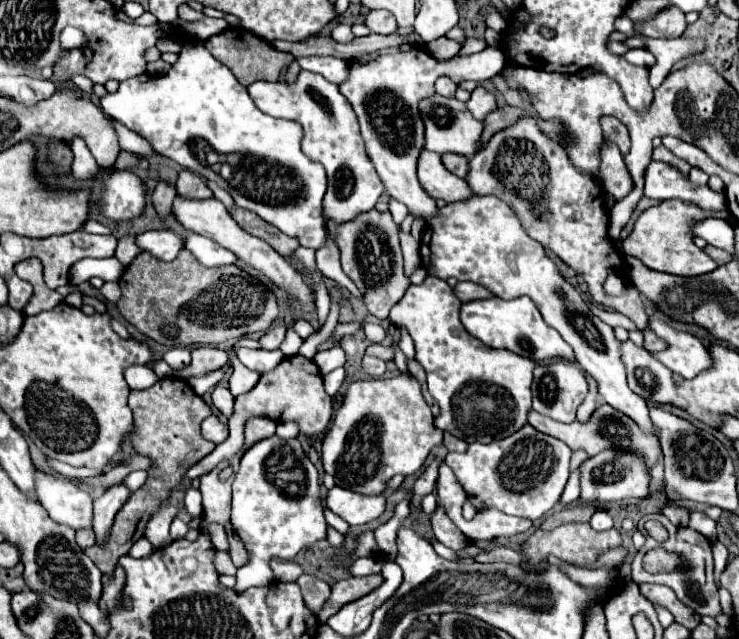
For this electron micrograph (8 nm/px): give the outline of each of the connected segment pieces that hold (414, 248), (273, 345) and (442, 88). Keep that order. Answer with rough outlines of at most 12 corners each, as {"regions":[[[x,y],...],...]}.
{"regions":[[[401,233],[405,277],[421,263],[419,241]],[[285,325],[271,327],[261,339],[261,349],[279,349]],[[449,77],[435,81],[435,91],[453,97],[457,85]]]}

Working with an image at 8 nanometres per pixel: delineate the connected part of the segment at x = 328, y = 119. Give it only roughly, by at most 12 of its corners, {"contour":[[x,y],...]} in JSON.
{"contour":[[301,71],[263,113],[299,121],[329,187],[325,219],[375,207],[383,183],[335,83]]}

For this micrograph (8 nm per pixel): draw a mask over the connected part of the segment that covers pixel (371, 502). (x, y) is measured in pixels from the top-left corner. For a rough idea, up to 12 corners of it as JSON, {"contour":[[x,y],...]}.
{"contour":[[333,487],[325,505],[349,525],[385,511],[385,497]]}

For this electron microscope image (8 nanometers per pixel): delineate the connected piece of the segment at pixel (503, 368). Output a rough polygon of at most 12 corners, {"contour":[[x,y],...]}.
{"contour":[[447,281],[411,285],[391,309],[415,341],[465,443],[527,423],[537,361],[487,347],[459,321]]}

